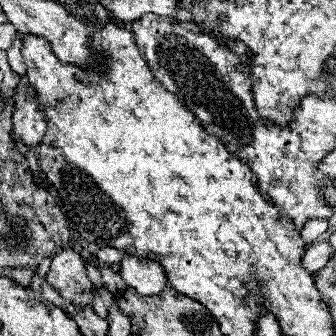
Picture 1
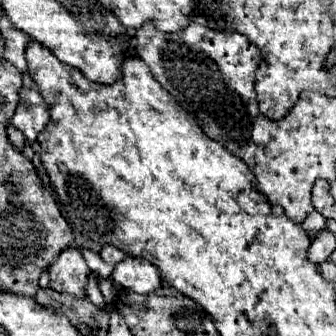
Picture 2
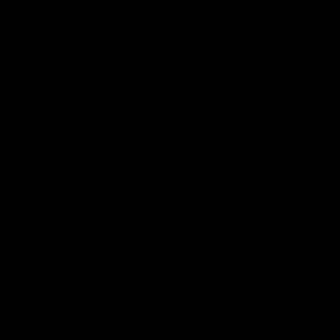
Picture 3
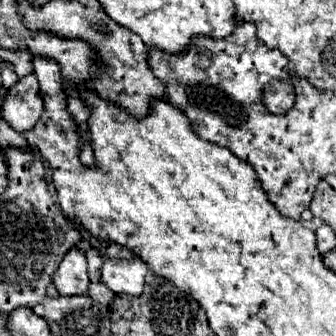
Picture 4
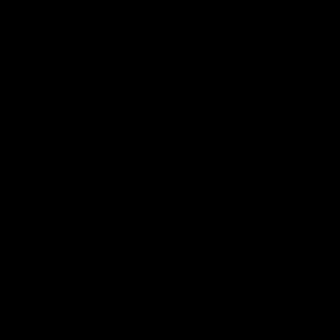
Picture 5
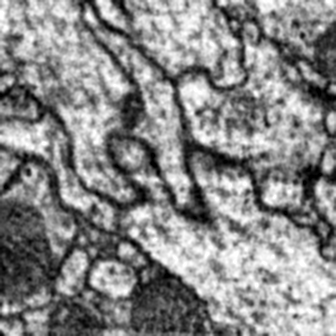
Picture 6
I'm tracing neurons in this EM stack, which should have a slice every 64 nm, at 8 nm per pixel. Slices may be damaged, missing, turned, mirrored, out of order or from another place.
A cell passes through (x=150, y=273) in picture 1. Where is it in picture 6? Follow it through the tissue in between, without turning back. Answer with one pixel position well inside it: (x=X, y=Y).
(x=112, y=278)

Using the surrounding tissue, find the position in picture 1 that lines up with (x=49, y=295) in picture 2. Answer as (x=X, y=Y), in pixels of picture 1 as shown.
(x=49, y=295)

